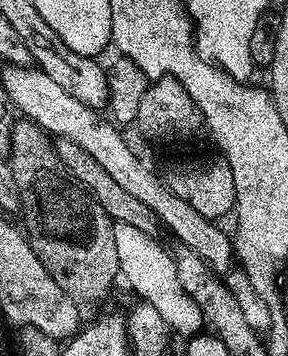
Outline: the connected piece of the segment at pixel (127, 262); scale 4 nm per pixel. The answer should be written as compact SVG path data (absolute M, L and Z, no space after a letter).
M127 222L114 223L114 246L118 246L118 266L122 280L140 295L141 301L154 306L154 310L162 314L162 322L166 322L177 337L191 338L205 327L204 319L198 306L185 294L178 282L173 253L167 252L158 241L156 236L146 234Z

